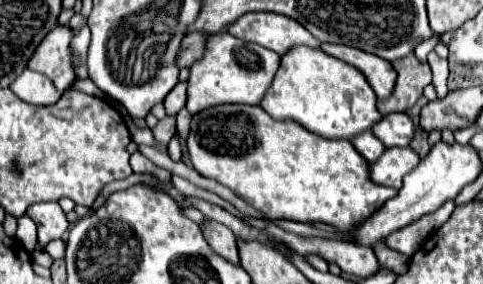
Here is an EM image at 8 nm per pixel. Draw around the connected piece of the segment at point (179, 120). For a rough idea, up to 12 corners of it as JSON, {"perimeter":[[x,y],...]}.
{"perimeter":[[186,108],[179,111],[176,127],[187,141],[192,115]]}

